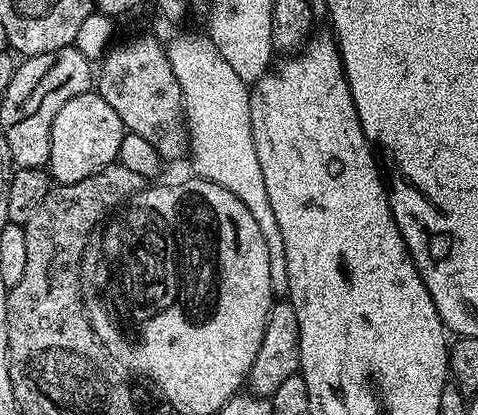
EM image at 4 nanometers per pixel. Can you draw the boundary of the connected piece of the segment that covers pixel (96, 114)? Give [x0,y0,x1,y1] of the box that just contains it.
[47,90,127,184]

